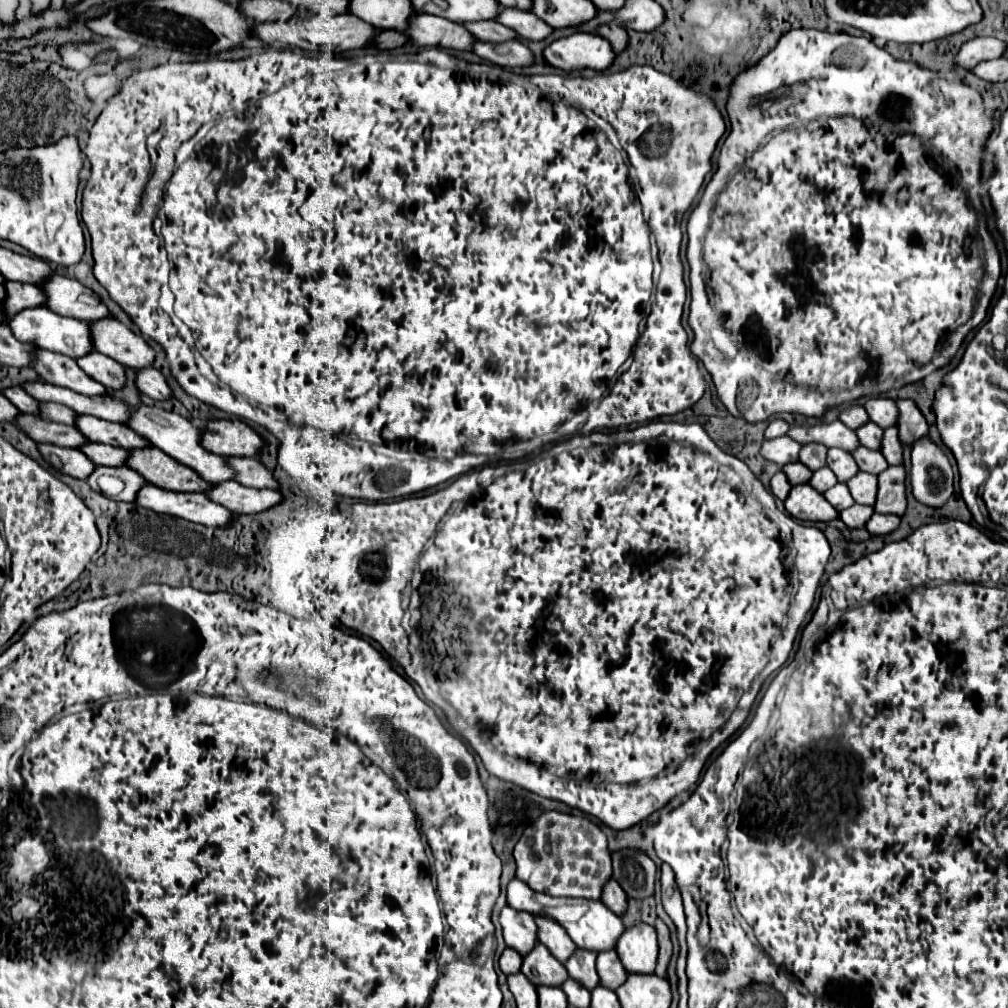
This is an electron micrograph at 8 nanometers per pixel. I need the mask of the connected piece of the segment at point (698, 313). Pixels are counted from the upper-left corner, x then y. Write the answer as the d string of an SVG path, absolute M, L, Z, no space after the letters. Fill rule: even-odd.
M792 29L792 31L788 31L788 33L784 33L784 35L782 35L782 39L780 39L780 41L778 41L778 45L776 45L776 49L774 49L774 51L770 51L770 53L768 53L768 55L766 55L766 57L764 57L764 59L760 59L760 61L758 61L758 63L756 63L756 65L754 65L754 67L750 67L750 69L746 69L746 71L744 71L744 73L740 73L740 75L738 75L738 77L736 77L736 81L734 81L734 83L732 83L732 89L730 89L730 99L728 99L728 105L726 105L726 109L728 109L728 117L730 117L730 123L732 123L732 129L730 129L730 133L728 133L728 137L726 137L726 141L724 141L724 145L722 145L722 149L720 149L720 155L719 155L719 157L718 157L718 171L716 171L716 173L714 173L714 177L712 177L712 179L711 179L711 181L710 181L710 182L709 182L709 183L708 183L708 184L707 184L707 185L706 185L706 188L705 188L705 189L704 189L704 193L703 193L703 195L702 195L702 199L700 199L700 203L698 203L698 207L696 207L696 209L694 209L694 211L692 211L692 215L690 215L690 221L688 221L688 223L687 223L687 237L688 237L688 243L687 243L687 253L686 253L686 257L687 257L687 260L688 260L688 263L690 263L690 295L692 295L692 303L690 303L690 317L688 317L688 323L690 323L690 327L692 327L692 331L694 331L694 341L692 341L692 345L690 345L690 351L692 351L692 353L694 353L694 355L696 355L696 357L698 357L698 359L700 359L700 361L702 361L702 363L704 363L704 367L706 367L706 369L708 369L708 373L710 373L710 375L712 375L712 381L714 381L714 385L716 385L716 391L718 391L718 399L720 399L720 401L722 401L722 403L724 403L724 405L726 405L726 409L728 409L728 411L730 411L730 413L732 413L732 415L736 415L736 413L740 413L740 415L742 415L742 417L744 417L744 419L746 419L746 421L766 421L766 419L768 419L768 417L770 417L770 415L774 415L774 413L784 413L784 411L788 411L788 413L802 413L802 415L806 415L806 417L820 417L820 415L822 415L822 413L824 413L824 411L826 411L826 409L828 409L828 407L832 407L832 405L840 405L840 403L844 403L844 401L850 401L850 399L858 399L858 397L862 397L862 395L878 395L878 393L882 393L882 391L888 391L888 389L894 389L894 387L902 387L902 385L904 385L904 383L908 383L908 381L918 381L918 379L922 379L922 377L924 377L924 375L928 375L928 373L930 373L930 371L934 371L934 369L938 369L938 367L942 367L942 365L946 365L946 363L948 363L948 361L950 361L950 359L952 359L952 357L954 357L954 355L956 355L956 353L958 353L958 349L960 349L960 345L962 345L962 341L964 341L964 337L966 337L966 336L967 336L967 334L968 334L968 333L969 333L969 332L970 332L970 331L971 331L971 330L972 330L972 329L974 329L974 328L976 328L976 327L977 327L977 326L978 326L978 325L979 325L979 324L980 324L980 323L981 323L981 322L982 322L982 321L983 321L983 320L984 320L984 319L985 319L985 318L986 318L986 316L987 316L987 312L988 312L988 309L989 309L989 308L988 308L988 307L989 307L989 306L990 306L990 301L991 301L991 299L992 299L992 297L993 297L993 294L994 294L994 292L995 292L995 290L996 290L996 288L997 288L997 284L998 284L998 280L999 280L999 278L1000 278L1000 276L1001 276L1001 263L1000 263L1000 256L999 256L999 253L998 253L998 251L996 251L996 245L994 245L994 239L993 239L993 237L992 237L992 236L991 236L991 234L990 234L990 233L989 233L989 231L988 231L988 229L987 229L987 230L986 230L986 220L985 220L985 214L984 214L984 212L985 212L985 211L984 211L984 207L983 207L983 205L982 205L982 202L981 202L981 196L980 196L980 193L979 193L979 192L978 192L978 189L979 189L979 187L980 187L980 177L981 177L981 168L982 168L982 151L984 151L984 145L986 145L986 139L988 139L988 135L990 135L990 131L992 131L992 119L990 119L990 117L988 117L988 115L986 115L986 111L984 111L984 103L982 103L982 97L980 97L980 93L978 93L978 91L976 91L976 89L972 89L972 87L968 87L968 85L962 85L962 83L956 83L956 81L946 81L946 79L940 79L940 77L938 77L938 75L936 75L936 73L932 73L932 71L928 71L928 69L920 69L920 67L918 67L918 65L916 65L916 63L908 63L908 61L896 61L896 59L894 59L894 57L892 57L892 55L890 55L890 53L886 53L886 51L884 51L884 49L880 49L880 47L876 47L876 45L874 45L874 43L872 43L872 41L870 41L870 39L868 39L868 37L852 37L852 35L846 35L846 33L836 33L836 35L832 35L832 33L826 33L826 31L816 31L816 29ZM796 83L801 83L801 84L806 84L806 85L807 85L807 95L806 95L806 97L796 97L796 98L798 98L798 100L800 100L800 102L801 102L801 103L799 103L799 104L789 104L789 111L787 111L787 112L784 112L784 113L777 113L777 114L776 114L776 116L775 116L775 118L766 118L766 117L765 117L765 116L764 116L764 113L761 113L761 112L760 112L760 103L759 103L759 102L760 102L760 97L762 97L762 95L768 95L768 93L770 93L770 91L774 91L774 89L778 89L778 87L782 87L782 85L794 85L794 84L796 84ZM783 127L784 127L784 128L785 128L785 127L792 127L792 129L788 129L788 131L784 131L784 133L780 133L780 135L776 135L776 137L772 137L772 132L774 132L774 131L778 131L778 129L780 129L780 128L783 128ZM962 182L964 182L964 183L965 183L965 184L966 184L966 185L967 185L967 186L966 186L966 188L968 188L968 190L967 190L967 193L966 193L966 191L964 191L964 187L962 187ZM974 210L975 210L975 212L977 212L977 213L983 213L983 214L977 214L977 217L978 217L978 224L981 224L981 230L979 230L979 233L977 233L977 238L978 238L978 240L977 240L977 241L978 241L978 242L979 242L979 245L978 245L978 247L979 247L979 249L980 249L980 250L983 250L983 253L982 253L982 256L983 256L983 257L984 257L984 259L985 259L985 263L984 263L984 259L982 259L982 257L980 257L980 255L978 255L978 249L976 249L976 245L974 245L974 241L972 241L972 235L974 235L974 231L976 231L976 213L974 213ZM708 287L710 287L710 289L712 289L712 295L714 295L714 301L716 301L716 307L712 307L712 303L710 303L710 297L708 297L708 291L706 291L706 289L708 289Z

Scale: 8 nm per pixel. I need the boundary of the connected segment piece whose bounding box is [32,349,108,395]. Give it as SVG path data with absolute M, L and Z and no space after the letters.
M34 349L34 359L32 359L32 369L48 383L60 385L66 389L72 389L82 395L106 395L108 389L88 377L78 365L76 359L64 357L60 353L44 351L44 349Z

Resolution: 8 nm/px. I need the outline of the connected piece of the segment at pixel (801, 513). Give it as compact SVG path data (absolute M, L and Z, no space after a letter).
M808 483L792 487L784 505L786 511L800 521L832 521L838 517L838 511L824 499L824 495Z

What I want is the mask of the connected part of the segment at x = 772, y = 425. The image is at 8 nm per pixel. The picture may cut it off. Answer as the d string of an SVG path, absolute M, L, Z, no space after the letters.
M772 419L772 421L768 423L766 431L764 431L764 437L766 437L766 439L780 437L780 435L784 435L784 433L788 431L788 427L790 427L790 425L788 425L784 419Z

